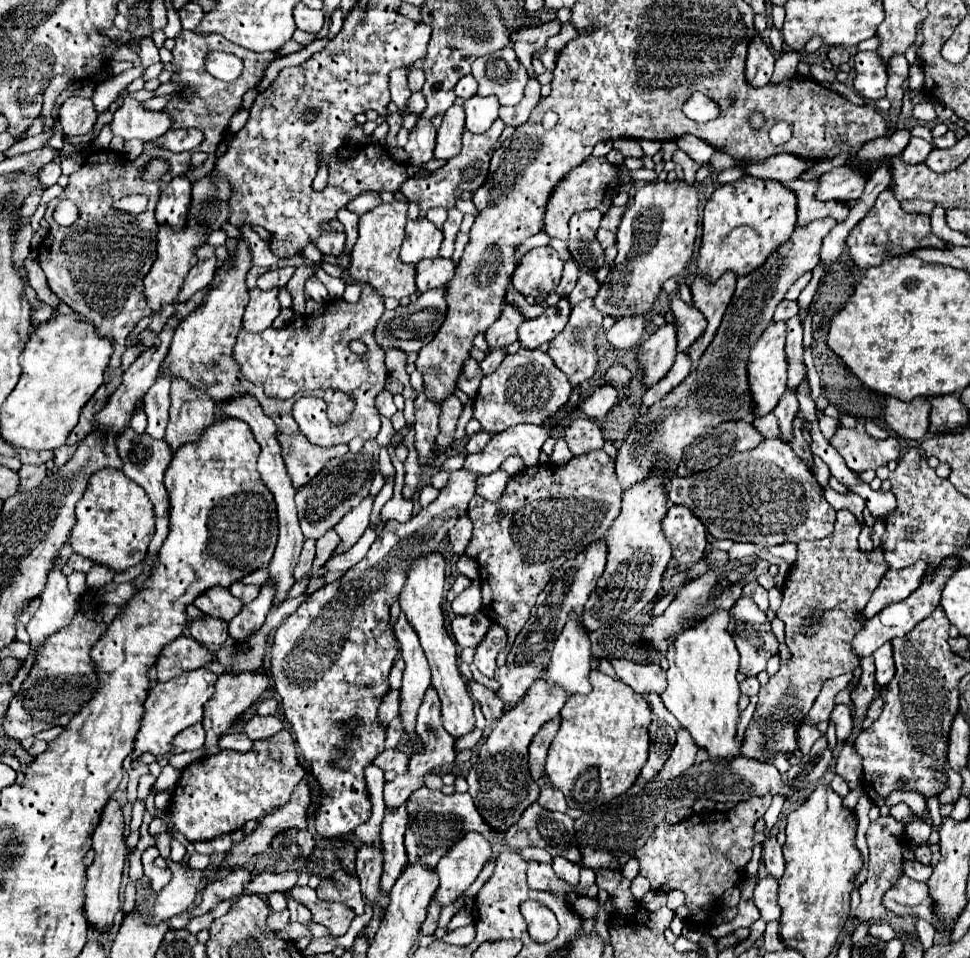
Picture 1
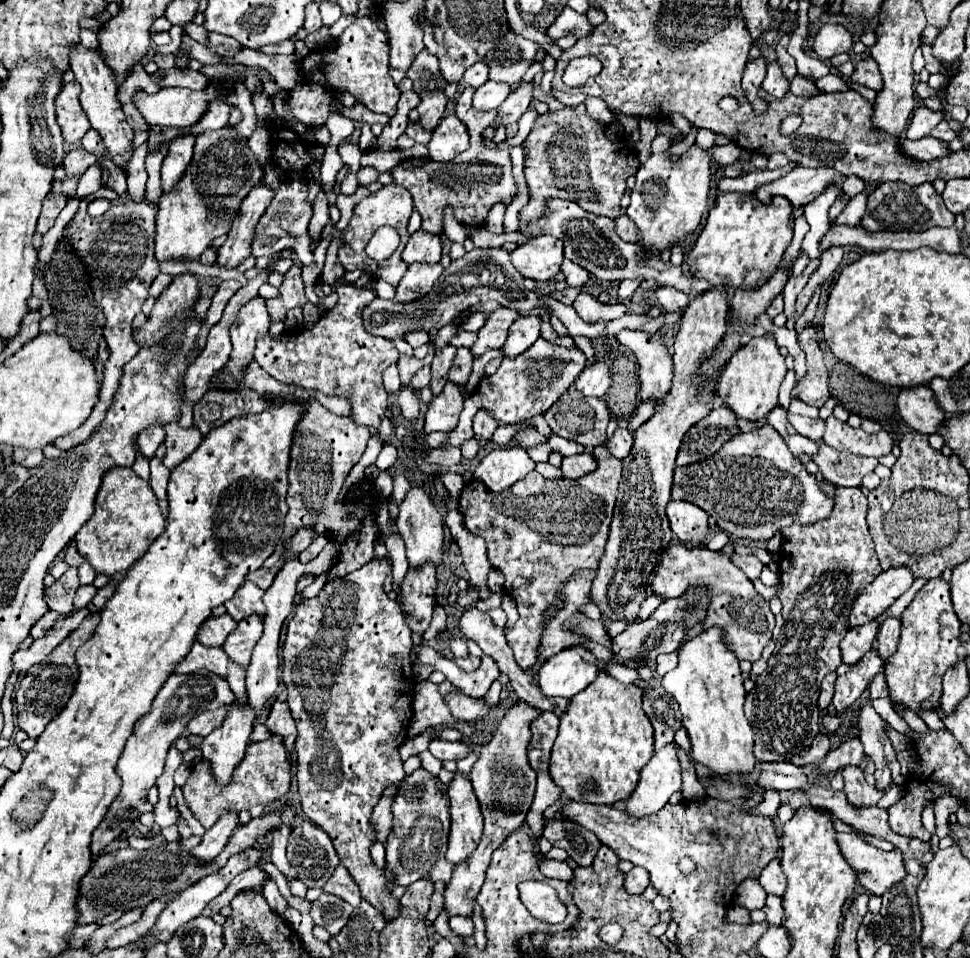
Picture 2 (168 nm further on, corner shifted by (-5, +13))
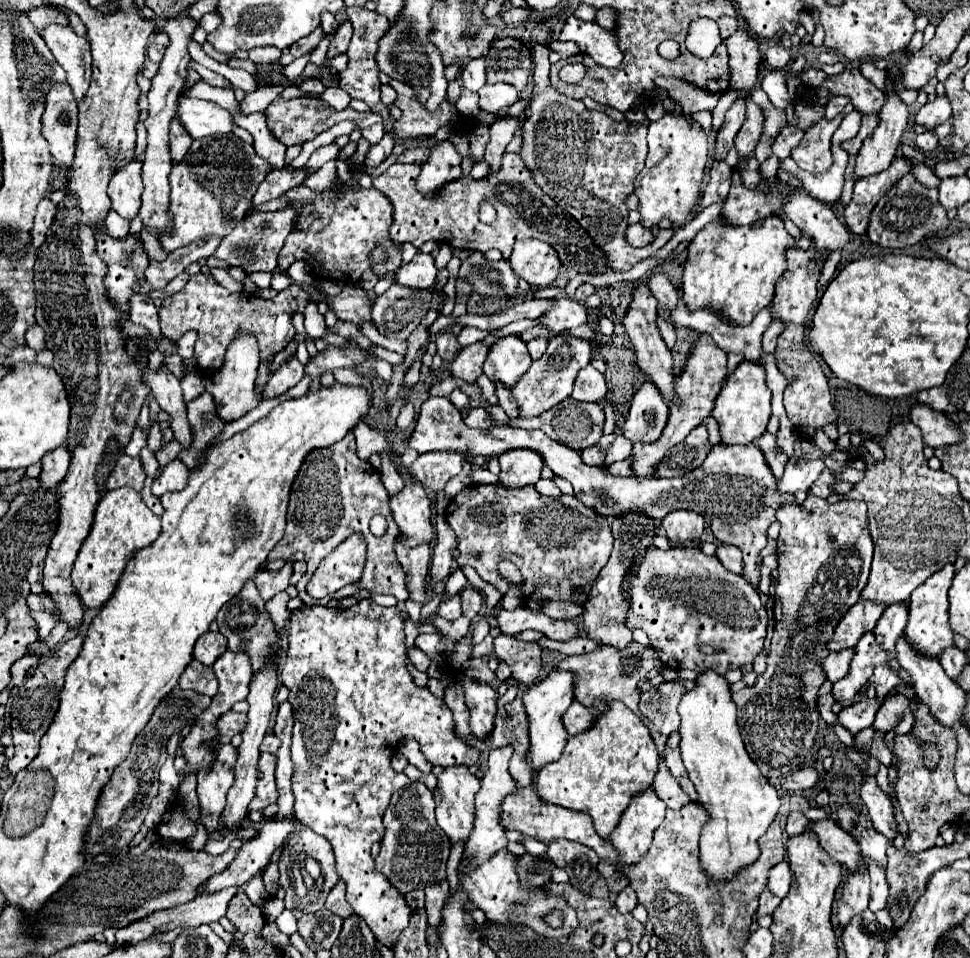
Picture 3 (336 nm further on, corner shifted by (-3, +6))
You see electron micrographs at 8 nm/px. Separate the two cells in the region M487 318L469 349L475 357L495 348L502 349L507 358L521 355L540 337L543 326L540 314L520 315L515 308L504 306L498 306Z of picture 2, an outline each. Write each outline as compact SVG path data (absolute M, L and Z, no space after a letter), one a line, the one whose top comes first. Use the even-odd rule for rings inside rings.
M498 306L487 316L486 325L480 329L476 341L469 350L478 357L487 350L501 349L506 343L511 324L520 316L515 308Z
M540 314L521 315L510 326L506 343L502 346L505 357L521 355L527 348L530 348L540 337L543 326Z

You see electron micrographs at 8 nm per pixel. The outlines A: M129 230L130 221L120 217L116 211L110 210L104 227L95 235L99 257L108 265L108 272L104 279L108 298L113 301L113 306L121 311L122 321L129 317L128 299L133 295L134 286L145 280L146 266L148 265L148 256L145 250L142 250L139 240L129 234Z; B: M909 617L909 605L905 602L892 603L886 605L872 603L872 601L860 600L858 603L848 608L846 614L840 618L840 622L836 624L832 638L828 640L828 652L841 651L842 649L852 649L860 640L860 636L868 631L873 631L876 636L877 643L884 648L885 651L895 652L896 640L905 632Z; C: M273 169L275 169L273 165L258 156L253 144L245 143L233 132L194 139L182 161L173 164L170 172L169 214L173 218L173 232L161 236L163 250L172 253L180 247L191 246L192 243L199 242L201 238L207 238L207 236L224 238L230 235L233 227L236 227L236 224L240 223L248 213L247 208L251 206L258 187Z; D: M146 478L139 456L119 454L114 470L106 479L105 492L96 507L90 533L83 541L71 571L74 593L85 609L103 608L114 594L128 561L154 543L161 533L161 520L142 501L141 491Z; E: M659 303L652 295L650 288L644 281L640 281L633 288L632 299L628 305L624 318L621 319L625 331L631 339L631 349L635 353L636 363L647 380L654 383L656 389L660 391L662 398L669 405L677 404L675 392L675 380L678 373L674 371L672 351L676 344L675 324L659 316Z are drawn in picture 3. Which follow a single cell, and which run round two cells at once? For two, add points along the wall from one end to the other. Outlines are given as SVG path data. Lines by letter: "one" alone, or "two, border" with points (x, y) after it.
A: two, border (102, 228), (113, 238), (119, 240), (123, 240), (128, 233)
B: two, border (887, 606), (877, 618), (873, 630)
C: one
D: two, border (105, 490), (130, 486), (140, 493)
E: two, border (658, 315), (655, 319), (657, 331), (665, 346), (671, 352)

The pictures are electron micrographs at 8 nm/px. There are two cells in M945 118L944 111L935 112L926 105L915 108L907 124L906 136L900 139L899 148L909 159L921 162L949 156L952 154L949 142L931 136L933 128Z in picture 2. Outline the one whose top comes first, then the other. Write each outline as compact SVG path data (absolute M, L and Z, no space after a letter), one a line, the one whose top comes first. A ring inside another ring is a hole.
M926 105L915 108L911 119L909 119L909 124L907 124L905 138L918 140L930 136L933 128L936 128L936 125L945 118L947 115L944 111L935 112L927 108Z
M931 135L918 140L909 140L903 137L900 139L899 148L904 151L906 156L909 156L909 159L919 160L921 162L929 162L929 160L952 154L952 149L949 148L949 142L939 140Z

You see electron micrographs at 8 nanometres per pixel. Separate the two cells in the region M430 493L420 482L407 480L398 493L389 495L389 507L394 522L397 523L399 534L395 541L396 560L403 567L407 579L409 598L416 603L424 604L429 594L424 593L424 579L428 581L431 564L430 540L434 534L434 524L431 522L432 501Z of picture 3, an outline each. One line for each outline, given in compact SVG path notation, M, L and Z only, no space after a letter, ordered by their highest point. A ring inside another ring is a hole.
M407 480L398 493L389 495L389 507L407 547L429 544L434 534L430 493L420 482Z
M398 534L394 551L396 560L399 561L406 574L409 598L411 601L424 604L429 597L429 594L424 593L424 579L428 581L431 564L430 545L407 547L403 543L403 536Z

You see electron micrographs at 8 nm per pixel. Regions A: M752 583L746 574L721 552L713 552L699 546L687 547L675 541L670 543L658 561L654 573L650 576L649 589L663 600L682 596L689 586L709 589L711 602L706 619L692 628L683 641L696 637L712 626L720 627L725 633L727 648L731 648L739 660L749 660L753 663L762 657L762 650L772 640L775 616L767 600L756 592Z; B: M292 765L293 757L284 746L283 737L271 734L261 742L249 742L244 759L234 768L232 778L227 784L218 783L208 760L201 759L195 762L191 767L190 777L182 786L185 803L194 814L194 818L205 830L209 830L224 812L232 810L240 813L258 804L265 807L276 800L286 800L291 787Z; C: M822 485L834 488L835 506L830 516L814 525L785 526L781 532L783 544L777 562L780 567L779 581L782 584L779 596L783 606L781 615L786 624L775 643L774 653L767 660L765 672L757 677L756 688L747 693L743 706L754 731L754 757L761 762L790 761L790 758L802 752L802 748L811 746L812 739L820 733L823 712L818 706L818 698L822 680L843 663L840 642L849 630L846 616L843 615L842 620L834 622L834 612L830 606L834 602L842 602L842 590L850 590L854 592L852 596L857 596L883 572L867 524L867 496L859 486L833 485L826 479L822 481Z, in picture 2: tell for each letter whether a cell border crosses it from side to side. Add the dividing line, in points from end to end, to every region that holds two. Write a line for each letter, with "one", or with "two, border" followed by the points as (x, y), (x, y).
A: one
B: one
C: one

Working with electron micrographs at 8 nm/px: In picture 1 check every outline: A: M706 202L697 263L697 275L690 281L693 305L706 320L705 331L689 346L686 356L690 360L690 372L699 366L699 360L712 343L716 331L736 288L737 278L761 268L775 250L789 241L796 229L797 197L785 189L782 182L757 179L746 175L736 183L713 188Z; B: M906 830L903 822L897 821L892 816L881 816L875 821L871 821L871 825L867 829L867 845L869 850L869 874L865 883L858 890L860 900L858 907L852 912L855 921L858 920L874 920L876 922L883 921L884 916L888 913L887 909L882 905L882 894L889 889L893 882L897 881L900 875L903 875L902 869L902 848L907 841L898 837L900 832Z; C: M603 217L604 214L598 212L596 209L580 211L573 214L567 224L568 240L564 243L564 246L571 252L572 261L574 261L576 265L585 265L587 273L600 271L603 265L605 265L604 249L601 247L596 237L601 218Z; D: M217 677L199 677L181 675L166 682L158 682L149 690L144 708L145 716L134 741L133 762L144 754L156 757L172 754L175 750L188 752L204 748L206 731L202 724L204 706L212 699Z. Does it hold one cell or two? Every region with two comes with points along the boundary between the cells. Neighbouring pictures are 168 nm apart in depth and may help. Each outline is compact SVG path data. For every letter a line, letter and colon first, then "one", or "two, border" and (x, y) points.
A: two, border (696, 276), (699, 275), (708, 283), (715, 282), (727, 271), (731, 271), (737, 277)
B: one
C: one
D: two, border (201, 722), (191, 724), (172, 739), (171, 743), (175, 749)

